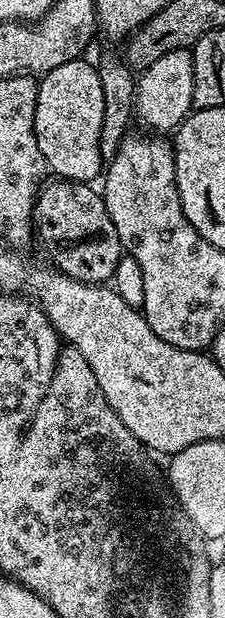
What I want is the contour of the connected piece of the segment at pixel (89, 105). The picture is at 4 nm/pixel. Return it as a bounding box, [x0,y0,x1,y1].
[35,59,105,183]

